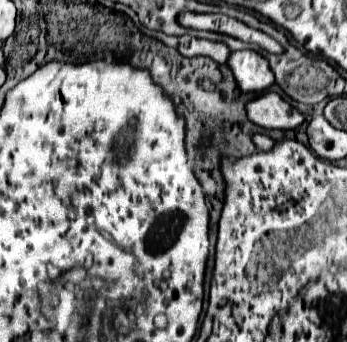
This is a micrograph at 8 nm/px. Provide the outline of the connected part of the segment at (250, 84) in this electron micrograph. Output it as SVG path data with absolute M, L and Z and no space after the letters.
M234 52L228 66L232 68L236 82L244 92L262 92L274 84L274 72L268 60L258 52Z

